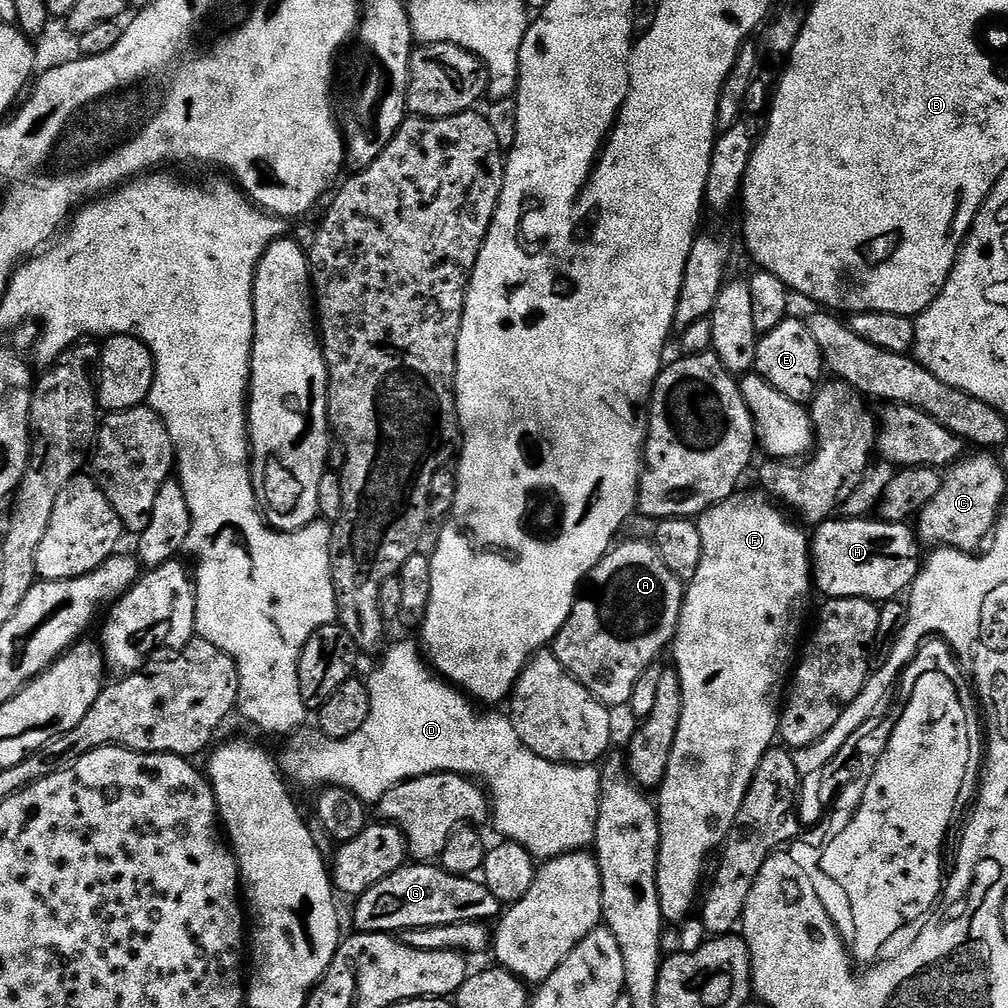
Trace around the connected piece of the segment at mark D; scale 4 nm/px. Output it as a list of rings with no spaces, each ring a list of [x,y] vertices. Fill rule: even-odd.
[[[415,639],[413,640],[400,640],[397,644],[389,643],[386,651],[379,657],[381,660],[380,665],[376,668],[376,673],[370,678],[367,677],[366,683],[370,690],[370,718],[366,718],[362,730],[358,730],[358,734],[350,734],[350,738],[345,740],[332,740],[328,736],[319,734],[313,734],[313,736],[304,736],[305,734],[293,735],[287,741],[287,744],[289,743],[288,749],[281,756],[278,756],[278,764],[282,769],[283,775],[293,785],[295,785],[294,783],[301,784],[304,788],[316,788],[315,790],[323,789],[325,786],[345,788],[350,790],[360,800],[363,800],[365,805],[372,806],[380,801],[382,794],[386,794],[386,790],[390,790],[395,784],[401,784],[403,780],[413,780],[419,776],[429,776],[435,772],[453,772],[459,776],[469,777],[473,781],[486,786],[487,795],[490,797],[490,824],[493,824],[504,835],[501,837],[505,841],[521,844],[537,861],[552,860],[556,856],[561,856],[567,852],[579,852],[587,849],[596,838],[598,806],[600,805],[600,768],[583,764],[555,764],[538,754],[534,754],[525,746],[522,738],[518,738],[518,730],[514,730],[512,721],[507,715],[499,716],[496,713],[499,711],[496,710],[481,710],[456,685],[448,683],[442,676],[437,676],[430,667],[421,645]]]

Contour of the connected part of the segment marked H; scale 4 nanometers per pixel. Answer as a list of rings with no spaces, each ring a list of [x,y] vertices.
[[[833,518],[815,525],[810,536],[810,551],[812,553],[812,571],[814,584],[817,589],[825,592],[825,597],[837,600],[838,598],[858,598],[864,596],[868,600],[883,602],[895,600],[901,594],[911,589],[916,581],[917,574],[922,567],[922,545],[917,533],[908,529],[907,523],[891,524],[879,518],[873,520],[840,520]]]

